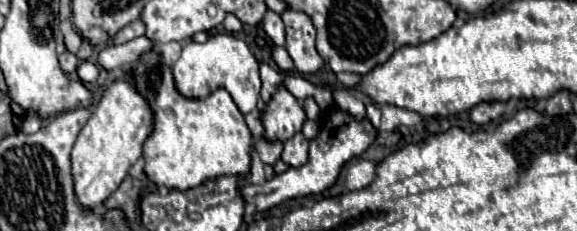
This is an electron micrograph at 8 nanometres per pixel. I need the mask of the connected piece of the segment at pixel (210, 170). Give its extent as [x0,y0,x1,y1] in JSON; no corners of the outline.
[129,49,251,191]

